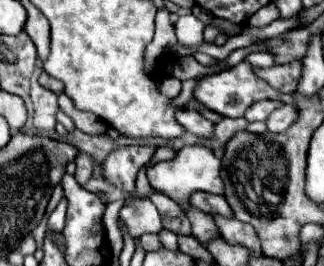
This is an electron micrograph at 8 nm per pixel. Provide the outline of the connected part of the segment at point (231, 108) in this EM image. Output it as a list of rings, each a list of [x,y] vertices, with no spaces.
[[[242,61],[238,65],[234,65],[232,69],[226,69],[222,73],[216,73],[216,75],[208,75],[208,77],[202,77],[196,87],[194,87],[194,97],[196,101],[200,101],[204,107],[216,111],[218,115],[222,117],[244,117],[244,111],[256,103],[256,101],[262,101],[262,99],[278,99],[282,93],[276,93],[266,81],[260,81],[252,69],[250,69],[250,63],[248,61]]]

